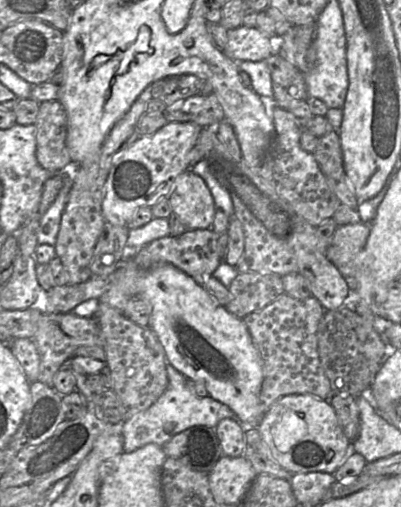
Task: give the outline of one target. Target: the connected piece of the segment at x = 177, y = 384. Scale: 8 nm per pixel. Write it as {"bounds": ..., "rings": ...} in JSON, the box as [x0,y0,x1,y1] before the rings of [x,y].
{"bounds":[121,359,237,452],"rings":[[[166,359],[168,387],[159,399],[148,409],[141,411],[121,424],[124,452],[133,452],[149,443],[161,447],[176,434],[194,427],[208,426],[215,428],[224,418],[237,419],[236,414],[225,404],[211,396],[199,397],[193,393],[188,385],[188,378],[177,371]]]}

